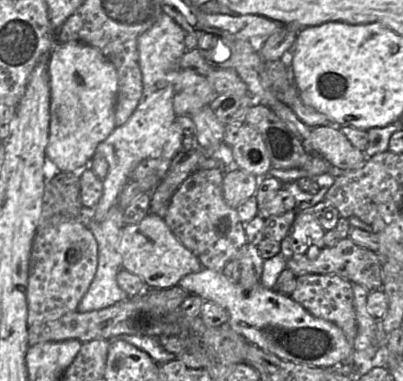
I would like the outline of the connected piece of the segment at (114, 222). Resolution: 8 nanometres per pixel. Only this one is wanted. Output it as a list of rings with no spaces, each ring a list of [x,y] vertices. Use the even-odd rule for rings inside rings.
[[[109,170],[103,180],[103,193],[97,205],[91,210],[86,210],[81,216],[87,227],[93,233],[98,244],[98,265],[93,281],[86,294],[81,299],[77,310],[79,312],[90,312],[110,307],[128,298],[128,294],[123,291],[117,283],[117,274],[122,269],[122,256],[119,252],[120,237],[125,226],[122,211],[117,208],[117,203],[110,200],[112,189],[112,170]]]

